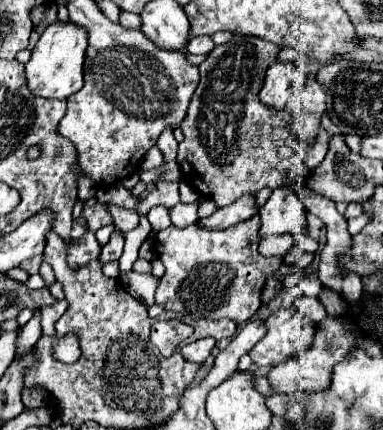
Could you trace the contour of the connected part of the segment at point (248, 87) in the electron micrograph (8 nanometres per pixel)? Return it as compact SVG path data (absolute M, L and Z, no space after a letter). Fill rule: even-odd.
M237 34L231 42L215 46L207 54L207 58L199 64L199 86L191 98L187 116L179 126L183 130L183 142L177 150L177 162L183 172L183 182L215 200L217 206L227 206L245 194L255 196L263 188L291 184L299 194L303 208L327 224L327 246L321 252L319 280L354 305L363 294L361 278L339 268L339 256L351 248L347 220L335 210L335 204L329 198L315 194L305 182L309 170L325 158L329 136L325 128L319 126L319 136L313 146L305 148L291 130L291 110L275 110L259 100L265 72L277 58L279 50L281 48L273 42Z

